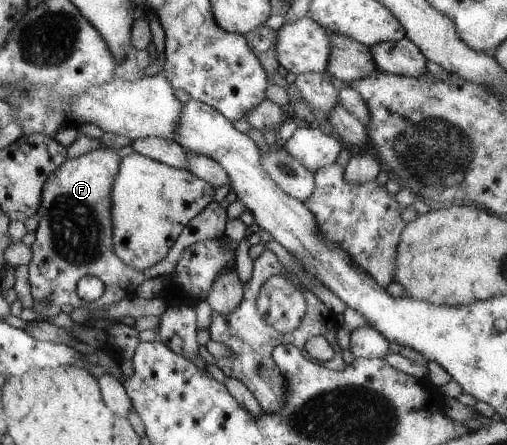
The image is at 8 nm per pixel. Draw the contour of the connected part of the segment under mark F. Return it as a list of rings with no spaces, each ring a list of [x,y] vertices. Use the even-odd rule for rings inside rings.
[[[97,148],[82,156],[66,159],[48,176],[37,213],[40,216],[40,222],[34,232],[36,240],[31,246],[32,259],[27,265],[34,301],[44,306],[52,304],[64,308],[94,310],[96,319],[100,319],[98,314],[100,310],[104,312],[104,308],[110,304],[133,298],[134,291],[145,280],[170,274],[186,248],[190,248],[200,240],[212,240],[212,238],[224,236],[228,221],[227,210],[213,201],[196,214],[189,224],[186,224],[168,255],[161,262],[148,268],[146,272],[126,266],[114,254],[110,214],[112,184],[121,158],[115,149]],[[84,276],[96,276],[104,284],[104,294],[96,302],[88,304],[76,294],[76,286]]]

